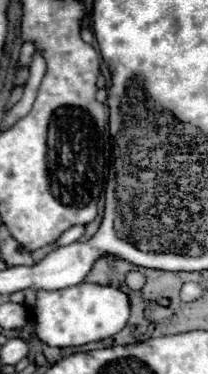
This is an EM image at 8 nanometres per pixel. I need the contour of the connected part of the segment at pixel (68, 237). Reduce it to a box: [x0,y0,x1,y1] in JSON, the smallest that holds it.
[57,225,85,245]

